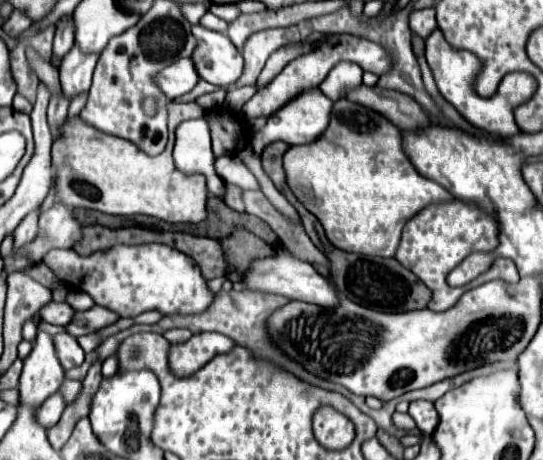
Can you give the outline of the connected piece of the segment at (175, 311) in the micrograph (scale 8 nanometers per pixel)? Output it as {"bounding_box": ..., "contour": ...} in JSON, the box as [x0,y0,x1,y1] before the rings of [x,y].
{"bounding_box":[44,245,214,317],"contour":[[[116,245],[104,253],[94,253],[90,257],[76,255],[74,249],[52,249],[44,257],[68,285],[74,283],[78,289],[86,291],[96,305],[116,311],[122,317],[136,317],[144,311],[160,311],[164,315],[196,315],[204,313],[214,301],[214,293],[208,289],[208,279],[202,277],[200,267],[184,253],[160,245]]]}

